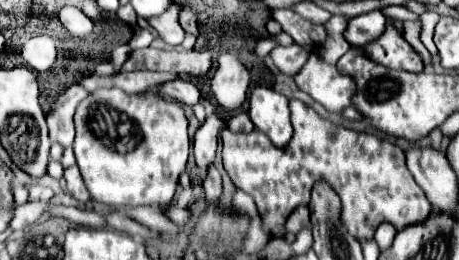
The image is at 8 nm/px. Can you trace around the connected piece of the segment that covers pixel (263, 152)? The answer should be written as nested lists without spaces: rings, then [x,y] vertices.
[[[292,99],[290,101],[292,111],[292,125],[294,125],[294,137],[290,143],[282,149],[274,147],[272,141],[268,141],[266,135],[260,131],[254,133],[232,133],[228,129],[222,131],[222,161],[224,169],[228,171],[232,183],[252,195],[258,213],[262,217],[262,227],[270,237],[284,237],[284,223],[286,217],[298,207],[310,203],[310,191],[316,181],[326,181],[340,197],[342,203],[342,225],[356,237],[356,239],[372,239],[374,231],[380,223],[388,221],[398,231],[406,225],[420,223],[430,215],[430,203],[426,201],[426,193],[422,193],[422,187],[414,181],[412,173],[406,169],[406,157],[404,151],[398,145],[392,145],[388,141],[382,141],[368,133],[356,133],[352,129],[344,129],[340,125],[334,125],[326,119],[320,119],[308,105],[302,101]]]

